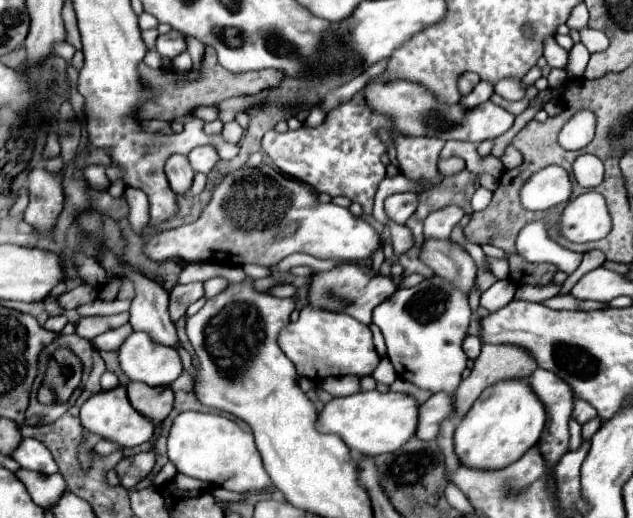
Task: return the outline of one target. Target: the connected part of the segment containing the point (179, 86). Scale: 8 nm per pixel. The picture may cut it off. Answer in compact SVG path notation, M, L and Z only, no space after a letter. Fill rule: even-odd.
M206 46L202 64L198 68L198 74L194 80L184 80L180 78L180 74L176 74L174 70L152 70L146 64L140 64L140 76L146 80L146 84L154 90L158 90L158 100L152 100L148 104L144 104L144 108L140 108L140 118L158 118L158 120L176 120L182 116L188 116L194 108L198 106L216 106L226 98L232 96L246 96L246 94L258 94L264 88L274 88L280 86L284 74L280 70L258 70L258 72L246 72L246 74L232 74L226 68L220 66L218 58L216 58L216 50L212 46Z

